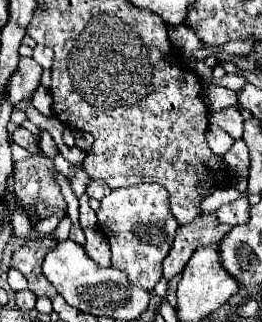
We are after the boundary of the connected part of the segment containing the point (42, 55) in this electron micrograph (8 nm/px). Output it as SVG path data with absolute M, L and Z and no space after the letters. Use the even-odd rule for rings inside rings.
M35 45L33 49L33 57L43 65L43 67L51 67L53 65L53 51L45 45Z

